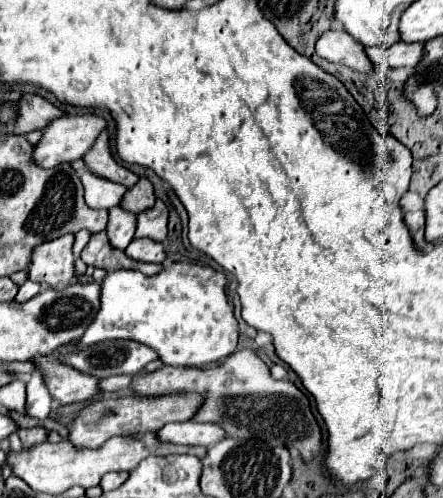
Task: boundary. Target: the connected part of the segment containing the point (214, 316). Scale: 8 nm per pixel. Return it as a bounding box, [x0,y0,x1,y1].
[79,263,239,367]

